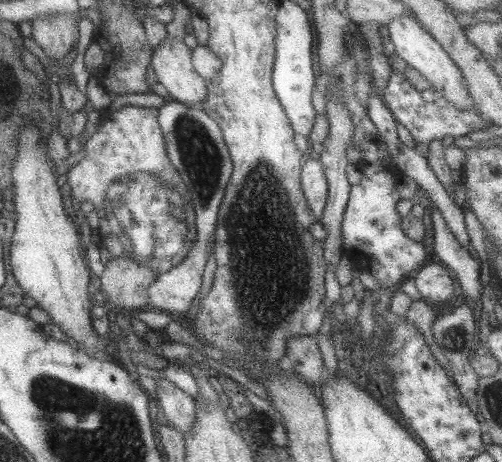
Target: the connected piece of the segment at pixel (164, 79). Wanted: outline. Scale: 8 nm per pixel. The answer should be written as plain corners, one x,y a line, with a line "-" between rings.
166,34
163,41
151,51
149,62
158,82
167,90
168,99
182,102
189,108
202,111
202,102
206,98
207,82
194,72
191,65
191,49
183,41

